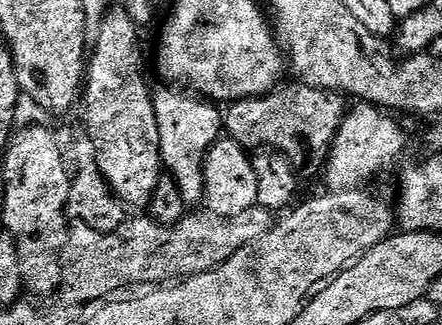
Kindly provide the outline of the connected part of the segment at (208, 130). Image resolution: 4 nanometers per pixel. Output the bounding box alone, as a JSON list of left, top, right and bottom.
[154,88,225,195]

